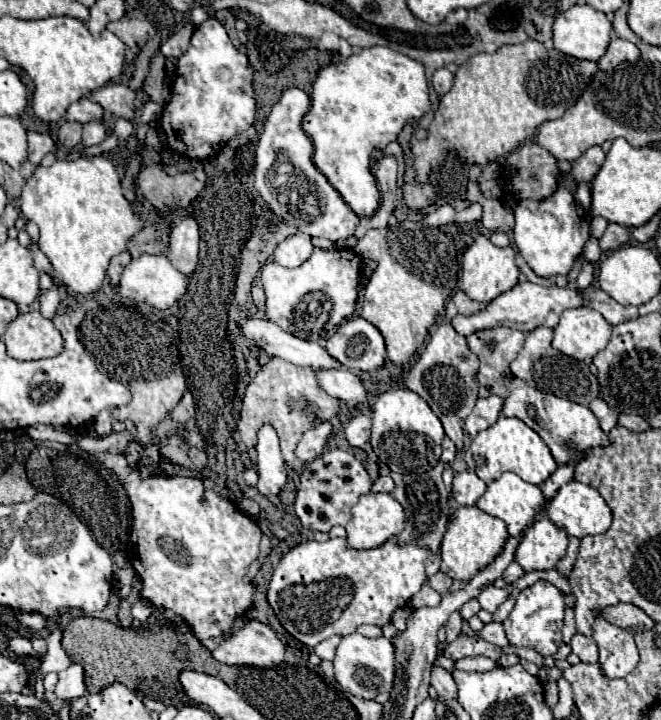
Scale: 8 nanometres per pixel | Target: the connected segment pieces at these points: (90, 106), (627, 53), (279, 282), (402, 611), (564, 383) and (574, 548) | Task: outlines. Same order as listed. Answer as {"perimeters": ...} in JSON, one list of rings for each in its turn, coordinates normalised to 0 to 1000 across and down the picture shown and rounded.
{"perimeters":[[[[124,136],[118,142],[112,142],[103,156],[100,156],[100,167],[106,169],[136,169],[136,167],[148,167],[154,169],[157,167],[157,150],[148,144],[148,142],[139,142],[136,136]]],[[[926,53],[917,75],[905,83],[908,97],[926,97],[941,86],[962,86],[968,81],[968,69],[962,61],[941,56],[941,53]]],[[[475,344],[472,356],[451,372],[430,372],[418,364],[402,367],[393,381],[402,406],[402,442],[448,469],[487,472],[539,431],[545,364],[548,358],[533,347]]],[[[614,842],[614,844],[602,844],[602,847],[596,850],[596,856],[593,856],[593,867],[596,867],[602,875],[611,875],[611,872],[614,872],[614,861],[617,861],[617,856],[620,856],[620,850],[623,850],[623,844],[620,844],[620,842]]],[[[811,456],[799,464],[793,483],[787,486],[784,497],[772,506],[781,525],[793,528],[805,539],[814,539],[817,544],[832,544],[838,550],[874,558],[874,561],[893,561],[905,553],[905,531],[902,522],[893,517],[887,503],[865,500],[853,494],[850,489],[835,483],[835,458],[832,456]]],[[[862,747],[862,756],[859,756],[859,764],[856,764],[856,772],[844,781],[841,792],[847,800],[859,800],[859,794],[868,789],[868,781],[871,781],[871,772],[874,772],[874,761],[877,761],[877,750],[874,747]]]]}

